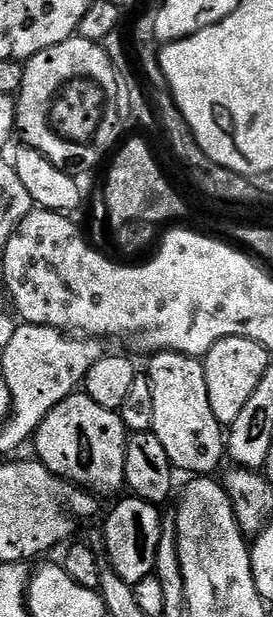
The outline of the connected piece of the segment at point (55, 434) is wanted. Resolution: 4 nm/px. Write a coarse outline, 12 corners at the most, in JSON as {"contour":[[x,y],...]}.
{"contour":[[76,391],[45,415],[34,456],[95,495],[125,485],[128,431]]}

